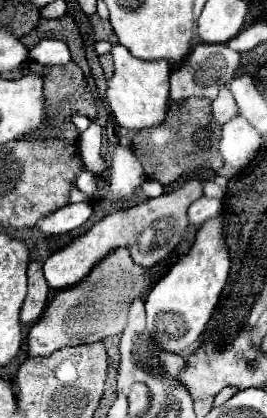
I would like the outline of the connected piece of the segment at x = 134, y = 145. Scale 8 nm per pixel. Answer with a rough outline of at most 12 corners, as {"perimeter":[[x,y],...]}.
{"perimeter":[[205,98],[171,102],[167,120],[131,140],[163,186],[219,168],[219,130]]}

